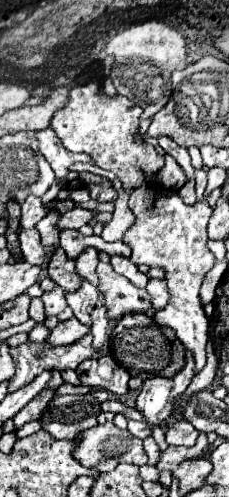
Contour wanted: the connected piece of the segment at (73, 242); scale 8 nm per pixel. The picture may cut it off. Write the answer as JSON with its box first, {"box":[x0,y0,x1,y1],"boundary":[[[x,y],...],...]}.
{"box":[60,230,102,258],"boundary":[[[60,230],[60,248],[68,258],[76,258],[86,246],[96,246],[102,242],[100,236],[82,236],[78,230]]]}

